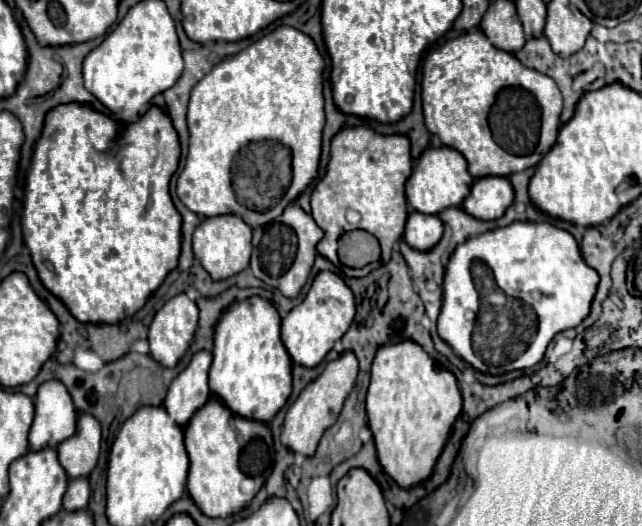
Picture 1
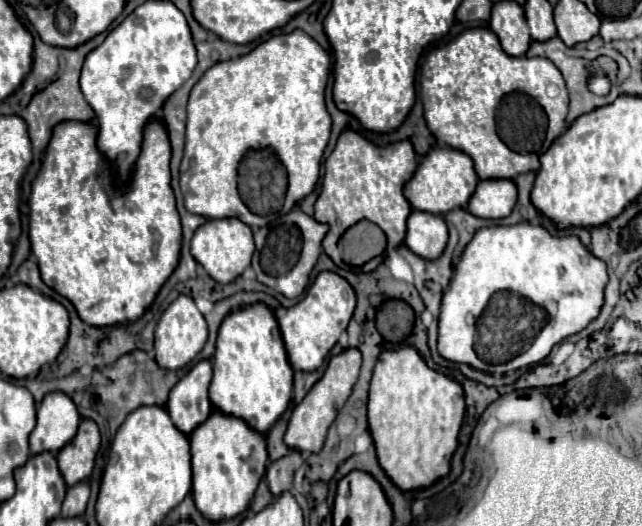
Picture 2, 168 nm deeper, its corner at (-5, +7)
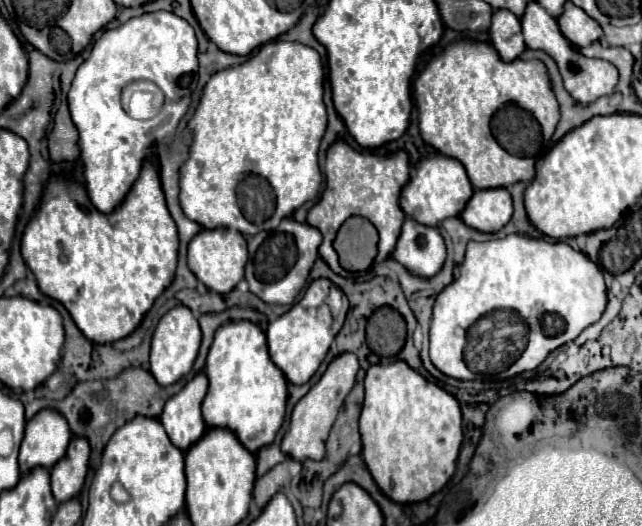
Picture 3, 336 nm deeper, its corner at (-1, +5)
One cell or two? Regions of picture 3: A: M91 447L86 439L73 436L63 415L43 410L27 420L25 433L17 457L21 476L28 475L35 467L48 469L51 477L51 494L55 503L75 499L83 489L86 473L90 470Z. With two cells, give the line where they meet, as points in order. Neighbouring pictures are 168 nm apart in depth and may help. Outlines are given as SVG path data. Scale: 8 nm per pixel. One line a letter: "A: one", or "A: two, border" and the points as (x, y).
A: two, border (72, 435), (64, 454), (48, 469)

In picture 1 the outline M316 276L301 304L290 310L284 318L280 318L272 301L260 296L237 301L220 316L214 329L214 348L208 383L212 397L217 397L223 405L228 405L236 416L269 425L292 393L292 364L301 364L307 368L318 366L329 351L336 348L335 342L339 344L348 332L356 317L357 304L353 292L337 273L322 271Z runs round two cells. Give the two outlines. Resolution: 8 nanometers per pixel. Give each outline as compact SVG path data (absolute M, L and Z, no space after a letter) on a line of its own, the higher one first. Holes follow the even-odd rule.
M331 271L319 272L307 296L281 319L281 341L292 363L307 368L318 366L329 351L339 344L356 317L356 298L342 278Z
M252 296L231 304L216 324L209 388L236 416L269 425L292 393L293 363L281 341L281 319L272 301Z

